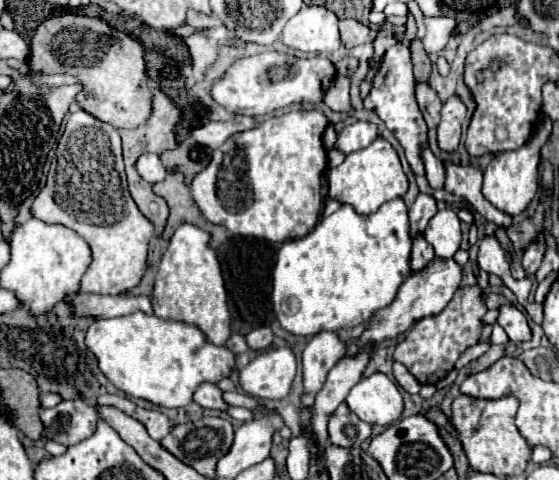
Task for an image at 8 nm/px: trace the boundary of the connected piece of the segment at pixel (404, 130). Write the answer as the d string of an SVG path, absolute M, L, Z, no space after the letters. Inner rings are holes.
M396 43L382 55L380 69L372 79L372 91L364 99L364 107L374 109L378 117L386 123L390 131L394 131L396 139L406 151L406 159L412 165L416 175L424 175L424 161L422 161L422 145L428 143L428 127L414 101L414 85L412 85L412 63L410 63L410 49L404 43Z

